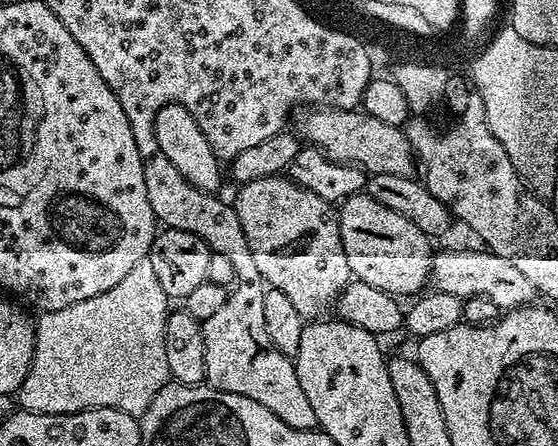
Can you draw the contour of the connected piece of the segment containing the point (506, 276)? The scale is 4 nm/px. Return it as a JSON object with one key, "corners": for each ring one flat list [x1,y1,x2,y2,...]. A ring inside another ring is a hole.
{"corners":[[486,248,479,250,439,250,431,255,431,277,435,290,461,299,488,298,501,312,529,306,536,301,537,291,529,279,505,256,497,256]]}

